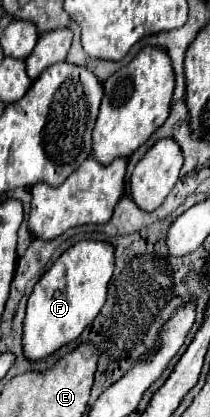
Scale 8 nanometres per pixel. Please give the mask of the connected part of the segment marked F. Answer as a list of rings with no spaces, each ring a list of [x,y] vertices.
[[[79,241],[67,249],[35,283],[23,321],[23,355],[29,361],[47,359],[63,345],[75,341],[93,323],[105,305],[115,263],[113,251],[115,249],[103,241]]]

